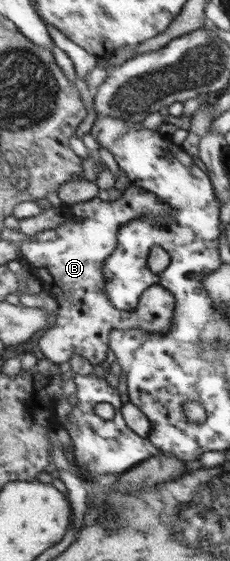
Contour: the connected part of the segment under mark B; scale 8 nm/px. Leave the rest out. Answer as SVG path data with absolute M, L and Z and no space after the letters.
M130 185L120 198L112 202L107 201L102 195L96 196L87 202L64 206L60 225L54 229L43 231L38 235L30 235L24 241L25 259L28 261L32 274L36 275L37 271L48 269L48 283L50 283L50 275L52 275L54 277L54 291L58 289L56 291L58 296L54 296L54 292L50 293L59 303L57 324L52 329L48 329L39 342L39 346L48 360L56 363L56 365L61 365L70 363L72 355L76 354L88 360L93 366L101 365L104 357L106 357L106 351L108 351L108 333L112 333L114 330L136 329L153 334L160 332L168 334L170 332L170 324L172 324L172 315L174 314L174 305L176 303L172 293L160 285L151 285L140 296L138 307L133 313L120 312L120 310L112 306L108 296L106 296L106 280L104 280L103 274L104 260L117 246L117 231L119 227L124 226L125 223L132 219L141 217L159 222L162 215L169 213L169 211L171 211L170 205L159 200L154 193L144 191L142 187Z

